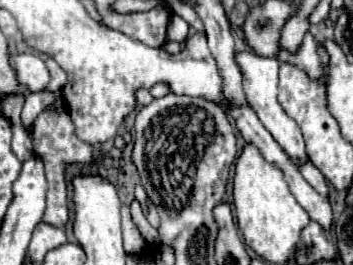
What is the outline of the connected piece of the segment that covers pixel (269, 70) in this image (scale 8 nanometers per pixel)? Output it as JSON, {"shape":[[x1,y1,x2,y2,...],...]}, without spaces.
{"shape":[[237,51,235,61,243,75,243,91,247,95,247,101,253,107,253,111,257,113,257,117,261,119,261,123,273,133,273,137,277,137,277,143,285,149,285,153,289,153,289,157,293,157,295,163,301,161,301,157,307,157,299,125,285,113,285,109,277,101,277,71,279,71,277,59,257,57,251,51]]}

